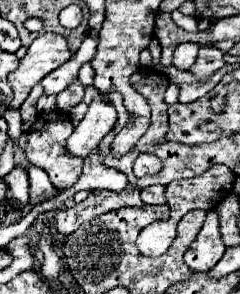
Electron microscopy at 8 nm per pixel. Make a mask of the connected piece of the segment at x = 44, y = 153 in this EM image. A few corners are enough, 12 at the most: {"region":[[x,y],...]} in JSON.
{"region":[[64,112],[38,114],[26,156],[58,188],[78,182],[82,160],[66,152]]}

